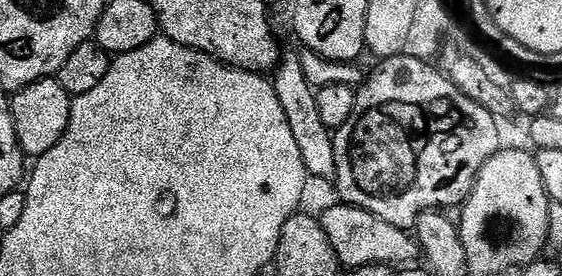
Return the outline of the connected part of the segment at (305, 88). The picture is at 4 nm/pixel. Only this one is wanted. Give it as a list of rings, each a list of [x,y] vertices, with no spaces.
[[[283,55],[277,68],[272,73],[272,83],[276,90],[276,98],[280,98],[280,106],[288,118],[288,126],[296,138],[296,147],[300,150],[300,158],[304,158],[304,166],[311,177],[319,176],[327,182],[333,181],[336,170],[336,150],[332,129],[324,126],[320,119],[320,110],[316,107],[318,97],[316,89],[304,78],[304,66],[300,66],[298,56]]]

